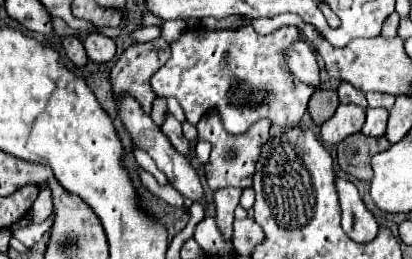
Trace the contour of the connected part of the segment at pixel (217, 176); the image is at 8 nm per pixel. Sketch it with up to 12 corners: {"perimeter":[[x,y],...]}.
{"perimeter":[[209,111],[197,123],[211,143],[207,185],[245,187],[255,173],[269,119],[245,135],[229,135],[221,115]]}

